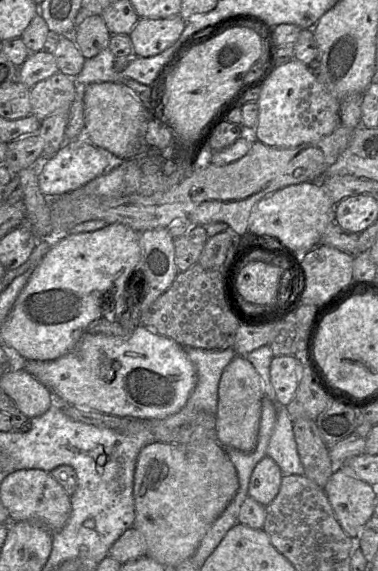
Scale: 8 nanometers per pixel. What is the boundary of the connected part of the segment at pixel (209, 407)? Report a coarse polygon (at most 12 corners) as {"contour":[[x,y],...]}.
{"contour":[[233,347],[186,348],[196,385],[184,407],[161,420],[180,428],[199,412],[216,414],[220,378]]}

